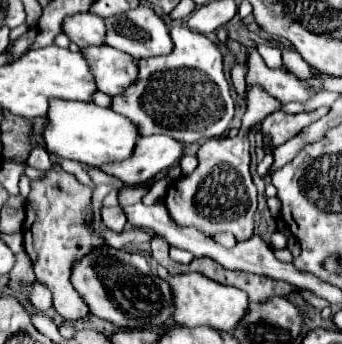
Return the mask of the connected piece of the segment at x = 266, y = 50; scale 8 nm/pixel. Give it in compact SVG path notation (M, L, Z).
M256 44L256 50L260 52L260 56L264 58L264 62L272 68L280 68L282 64L282 56L280 56L280 50L276 46L270 46L270 44Z

